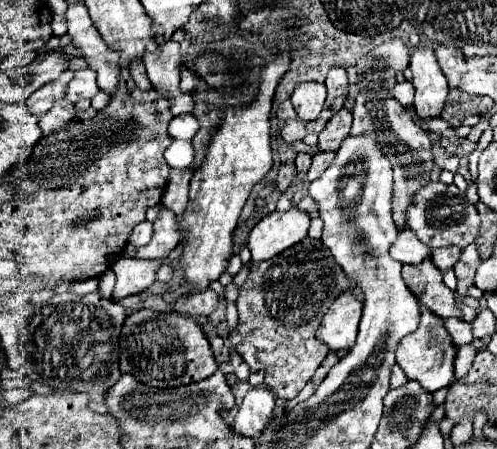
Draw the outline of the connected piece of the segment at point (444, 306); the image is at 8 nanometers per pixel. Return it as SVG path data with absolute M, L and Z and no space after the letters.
M425 257L419 265L403 265L403 281L431 313L439 317L463 319L463 311L455 301L455 293L443 283L441 271L429 257Z

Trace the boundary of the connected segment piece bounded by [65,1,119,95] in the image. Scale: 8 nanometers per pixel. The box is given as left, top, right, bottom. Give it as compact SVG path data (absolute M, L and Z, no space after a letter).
M81 1L69 3L65 19L69 27L67 35L71 37L71 45L79 49L87 65L97 71L97 85L109 95L113 95L119 79L117 51L109 51L109 47L101 43L101 37L97 35L97 29L93 27L89 13L85 11L85 5Z

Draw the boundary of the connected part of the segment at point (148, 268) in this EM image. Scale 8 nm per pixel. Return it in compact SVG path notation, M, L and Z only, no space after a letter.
M121 257L113 265L113 271L117 275L117 285L113 289L111 301L119 301L127 295L139 293L155 283L155 273L159 269L161 261L145 261L145 259L129 259Z

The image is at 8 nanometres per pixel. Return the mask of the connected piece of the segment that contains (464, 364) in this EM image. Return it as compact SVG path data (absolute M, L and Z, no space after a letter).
M461 345L461 347L457 347L457 357L455 357L455 377L457 379L463 377L469 371L475 353L477 353L477 349L473 345Z

